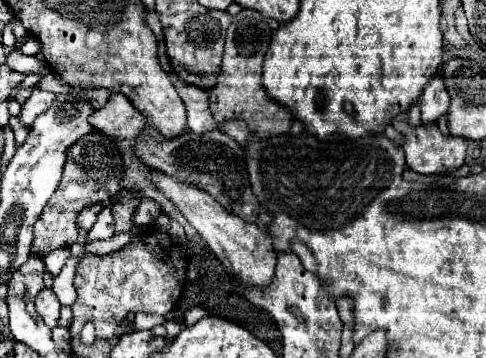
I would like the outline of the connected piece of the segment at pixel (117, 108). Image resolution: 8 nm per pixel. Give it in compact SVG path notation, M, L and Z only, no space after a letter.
M112 94L104 108L96 110L94 116L90 116L90 126L94 132L106 134L112 140L124 140L124 138L136 138L144 126L146 120L140 112L136 112L132 102L126 100L126 96Z

